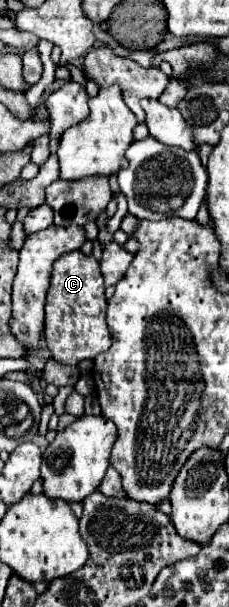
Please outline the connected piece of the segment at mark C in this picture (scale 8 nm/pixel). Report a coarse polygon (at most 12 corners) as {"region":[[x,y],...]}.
{"region":[[80,250],[54,262],[44,334],[78,364],[110,348],[104,278]]}

